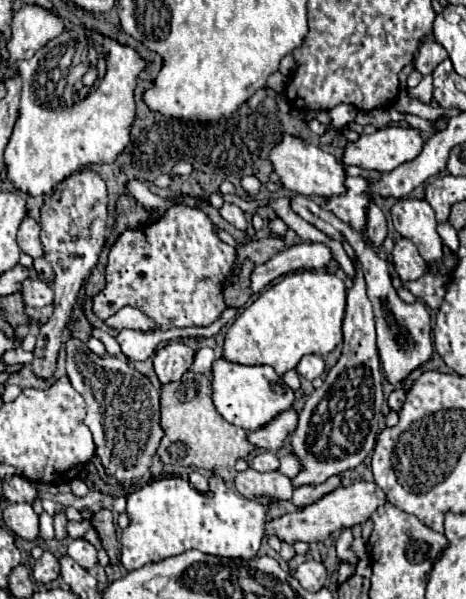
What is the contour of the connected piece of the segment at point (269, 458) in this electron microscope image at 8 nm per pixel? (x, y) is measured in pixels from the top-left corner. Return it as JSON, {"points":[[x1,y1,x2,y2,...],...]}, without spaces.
{"points":[[260,453,254,457,252,461,252,469,260,471,260,473,268,473,268,471,276,471,278,469,278,457,274,453]]}

